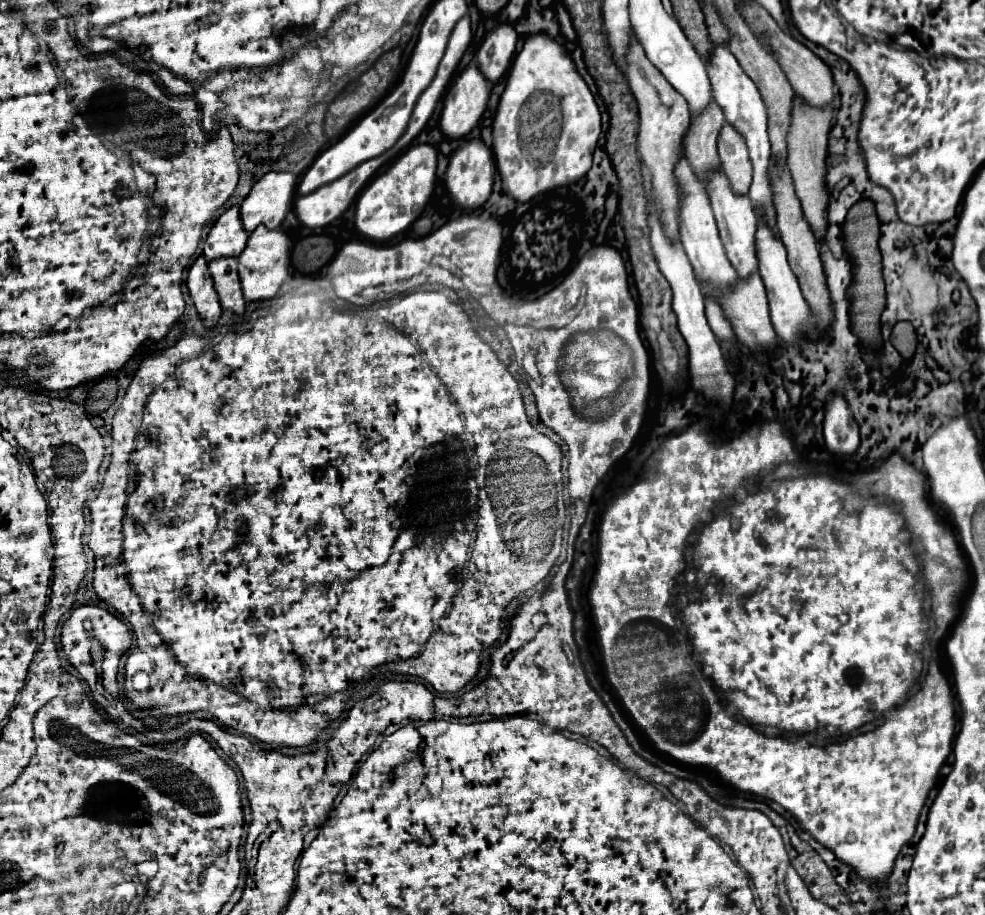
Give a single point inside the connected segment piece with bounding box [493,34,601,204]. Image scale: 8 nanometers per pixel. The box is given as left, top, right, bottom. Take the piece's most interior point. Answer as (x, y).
(542, 65)

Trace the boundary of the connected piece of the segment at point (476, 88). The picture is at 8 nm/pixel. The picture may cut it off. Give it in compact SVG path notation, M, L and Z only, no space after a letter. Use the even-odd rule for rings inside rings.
M471 62L445 96L439 120L441 132L451 140L467 136L485 112L489 92L491 84L483 78L477 64Z

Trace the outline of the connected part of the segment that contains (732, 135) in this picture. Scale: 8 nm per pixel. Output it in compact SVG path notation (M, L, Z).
M725 122L719 132L717 148L719 148L721 166L727 172L733 190L737 194L747 194L753 178L753 166L743 136L731 124Z

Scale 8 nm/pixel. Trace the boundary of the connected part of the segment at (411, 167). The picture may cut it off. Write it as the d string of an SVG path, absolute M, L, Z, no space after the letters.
M429 144L411 146L391 168L373 176L367 186L361 190L355 202L354 224L357 231L375 242L385 242L399 232L403 232L409 224L413 224L421 210L425 208L437 170L437 152Z

